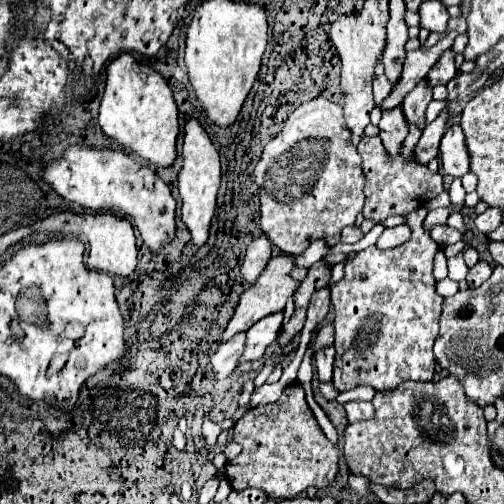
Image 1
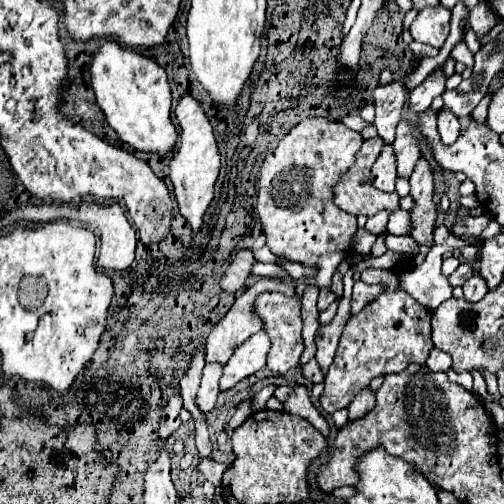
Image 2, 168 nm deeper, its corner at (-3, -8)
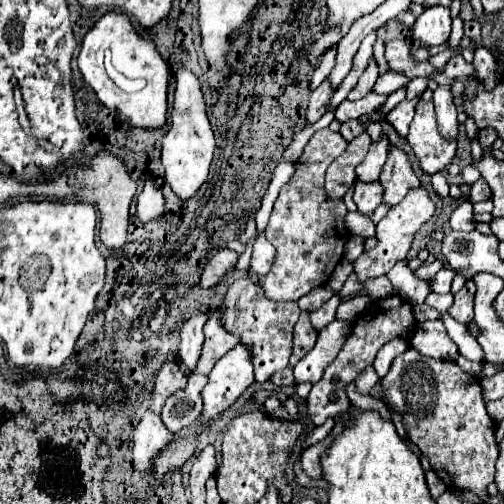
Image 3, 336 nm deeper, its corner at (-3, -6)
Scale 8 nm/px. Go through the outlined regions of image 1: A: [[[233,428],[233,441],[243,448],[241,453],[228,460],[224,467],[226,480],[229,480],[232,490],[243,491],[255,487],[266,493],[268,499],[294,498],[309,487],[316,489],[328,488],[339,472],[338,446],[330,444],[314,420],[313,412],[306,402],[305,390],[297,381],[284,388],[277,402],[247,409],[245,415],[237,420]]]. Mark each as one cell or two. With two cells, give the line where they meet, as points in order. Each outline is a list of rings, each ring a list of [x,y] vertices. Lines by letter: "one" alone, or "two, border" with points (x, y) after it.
A: one

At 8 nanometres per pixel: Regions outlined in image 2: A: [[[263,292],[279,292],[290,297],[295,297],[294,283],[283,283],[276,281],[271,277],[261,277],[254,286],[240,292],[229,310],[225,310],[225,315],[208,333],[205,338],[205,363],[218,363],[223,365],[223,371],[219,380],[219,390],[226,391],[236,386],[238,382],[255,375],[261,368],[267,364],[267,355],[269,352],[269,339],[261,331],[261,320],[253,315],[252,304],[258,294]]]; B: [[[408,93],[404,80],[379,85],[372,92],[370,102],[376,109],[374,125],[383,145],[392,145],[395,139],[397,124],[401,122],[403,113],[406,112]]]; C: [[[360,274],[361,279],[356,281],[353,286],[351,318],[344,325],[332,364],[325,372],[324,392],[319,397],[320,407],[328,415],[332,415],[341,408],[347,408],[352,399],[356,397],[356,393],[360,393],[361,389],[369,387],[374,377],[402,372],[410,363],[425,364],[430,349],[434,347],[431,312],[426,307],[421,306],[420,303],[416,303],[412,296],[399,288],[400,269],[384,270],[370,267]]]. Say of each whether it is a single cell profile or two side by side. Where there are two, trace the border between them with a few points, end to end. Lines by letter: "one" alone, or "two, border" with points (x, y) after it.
A: two, border (260, 331), (256, 331), (242, 341), (229, 355), (227, 362), (223, 365)
B: one
C: two, border (361, 278), (367, 283), (382, 282), (385, 288), (362, 309), (351, 315)

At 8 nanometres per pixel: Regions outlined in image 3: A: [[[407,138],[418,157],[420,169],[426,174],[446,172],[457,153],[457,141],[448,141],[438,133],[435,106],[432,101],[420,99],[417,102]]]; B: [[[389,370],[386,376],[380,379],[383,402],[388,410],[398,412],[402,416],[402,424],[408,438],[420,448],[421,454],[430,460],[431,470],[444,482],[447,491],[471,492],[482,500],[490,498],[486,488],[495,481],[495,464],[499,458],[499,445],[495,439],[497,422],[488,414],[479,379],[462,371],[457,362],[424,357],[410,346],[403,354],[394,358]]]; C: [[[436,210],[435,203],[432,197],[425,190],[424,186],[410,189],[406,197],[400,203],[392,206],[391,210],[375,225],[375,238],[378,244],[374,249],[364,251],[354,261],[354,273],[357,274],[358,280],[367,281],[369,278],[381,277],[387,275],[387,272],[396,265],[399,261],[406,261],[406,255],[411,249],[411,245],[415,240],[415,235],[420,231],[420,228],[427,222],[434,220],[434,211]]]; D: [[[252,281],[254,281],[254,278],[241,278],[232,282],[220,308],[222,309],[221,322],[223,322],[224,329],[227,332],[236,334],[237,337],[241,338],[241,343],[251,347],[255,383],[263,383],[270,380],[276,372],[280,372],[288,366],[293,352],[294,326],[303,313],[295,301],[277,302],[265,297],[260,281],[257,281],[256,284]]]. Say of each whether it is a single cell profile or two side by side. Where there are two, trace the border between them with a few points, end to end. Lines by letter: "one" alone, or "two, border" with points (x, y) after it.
A: one
B: one
C: one
D: one

